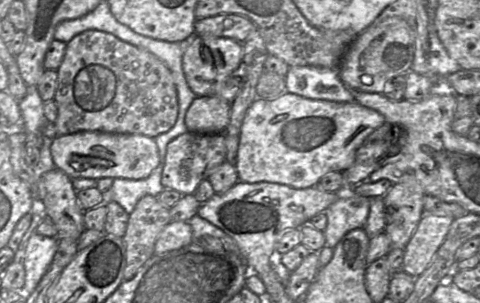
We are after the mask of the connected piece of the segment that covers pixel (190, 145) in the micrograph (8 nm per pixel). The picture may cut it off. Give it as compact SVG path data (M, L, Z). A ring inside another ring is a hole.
M190 131L173 139L167 146L161 184L182 195L193 195L198 185L226 161L225 134L197 134Z

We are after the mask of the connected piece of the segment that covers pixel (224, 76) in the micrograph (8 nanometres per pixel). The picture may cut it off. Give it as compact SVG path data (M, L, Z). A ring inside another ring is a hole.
M193 35L182 59L182 68L196 96L217 96L232 102L243 86L243 47L229 38Z

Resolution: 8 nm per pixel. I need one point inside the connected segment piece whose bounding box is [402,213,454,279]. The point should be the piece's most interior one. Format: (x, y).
(430, 233)

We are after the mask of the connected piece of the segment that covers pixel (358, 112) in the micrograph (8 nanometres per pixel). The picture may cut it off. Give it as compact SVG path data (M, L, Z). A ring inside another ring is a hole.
M283 93L272 100L256 99L248 108L239 133L235 165L238 179L245 183L268 182L295 189L315 187L328 173L343 173L351 167L355 162L357 149L384 123L385 118L382 114L356 101L339 103L313 100L291 93Z

